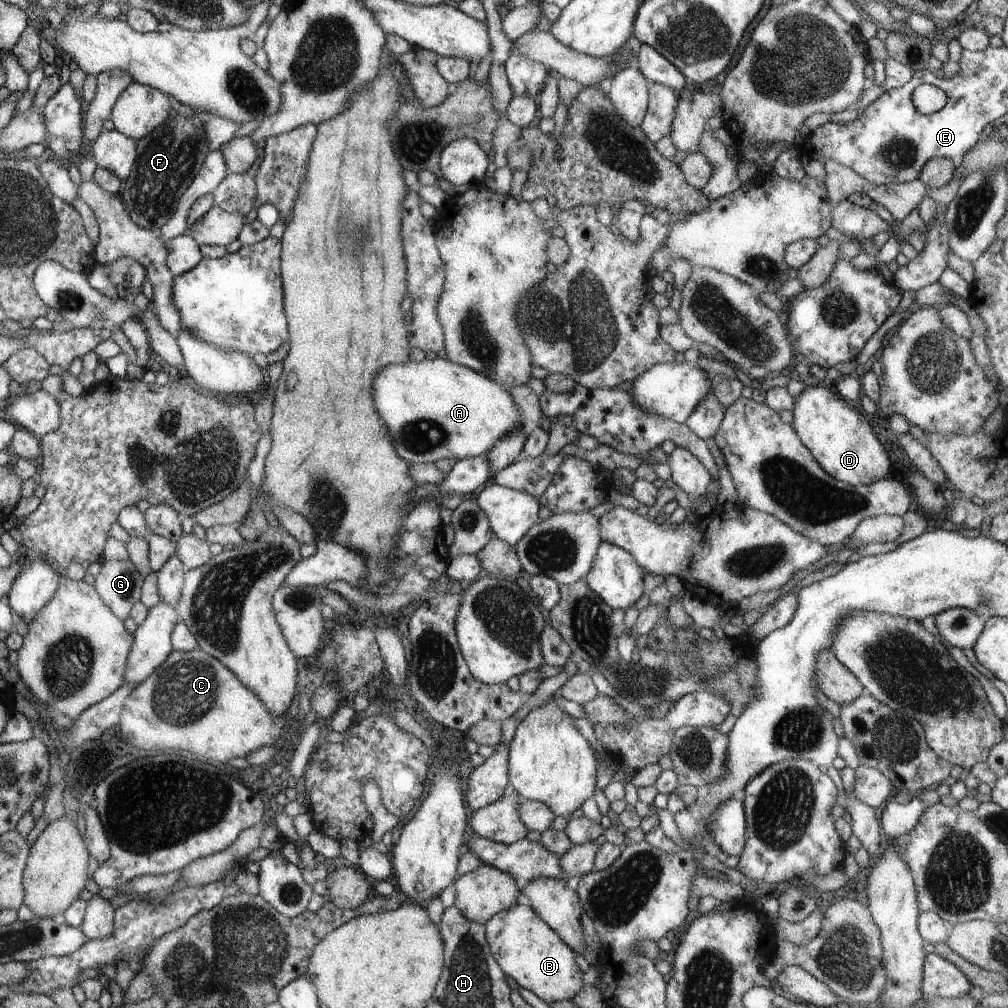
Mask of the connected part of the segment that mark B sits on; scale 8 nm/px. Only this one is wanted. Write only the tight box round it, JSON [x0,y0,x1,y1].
[485,900,584,1004]

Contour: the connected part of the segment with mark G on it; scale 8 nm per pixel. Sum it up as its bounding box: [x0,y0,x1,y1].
[94,561,143,621]

